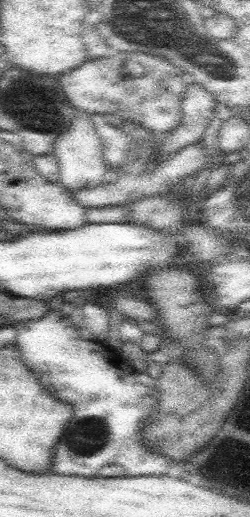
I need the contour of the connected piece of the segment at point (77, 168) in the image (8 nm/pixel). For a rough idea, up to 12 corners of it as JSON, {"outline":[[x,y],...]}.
{"outline":[[88,114],[57,138],[52,151],[69,192],[95,189],[108,170]]}

